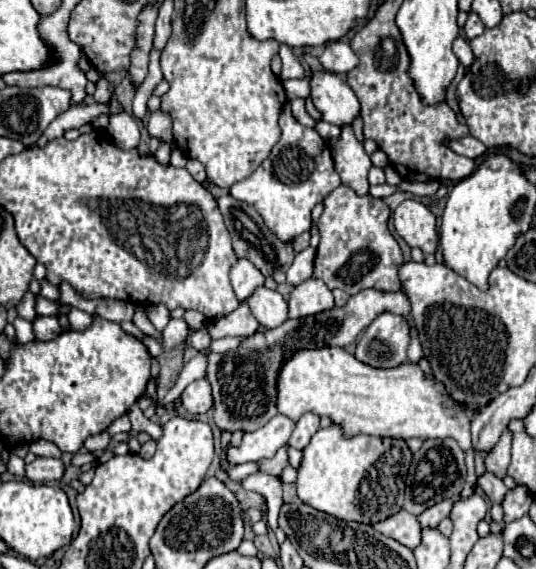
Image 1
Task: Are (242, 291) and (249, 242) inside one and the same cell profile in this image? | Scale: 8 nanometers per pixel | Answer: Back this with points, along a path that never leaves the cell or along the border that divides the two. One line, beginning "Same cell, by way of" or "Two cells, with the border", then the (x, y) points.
Two cells, with the border (239, 259), (245, 258), (250, 260), (265, 277)

